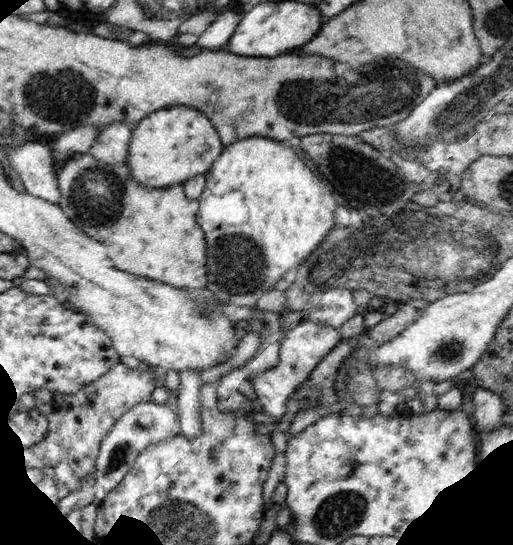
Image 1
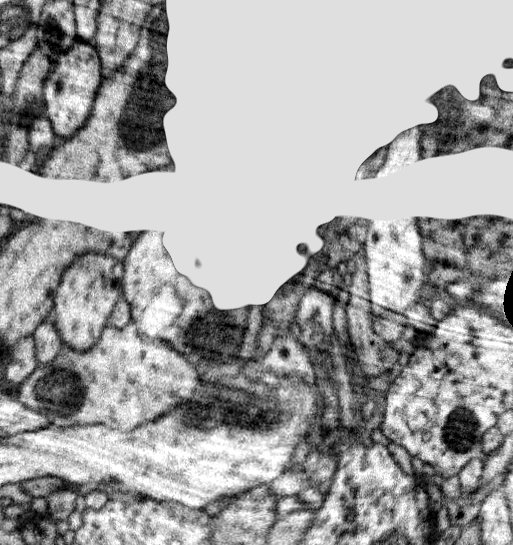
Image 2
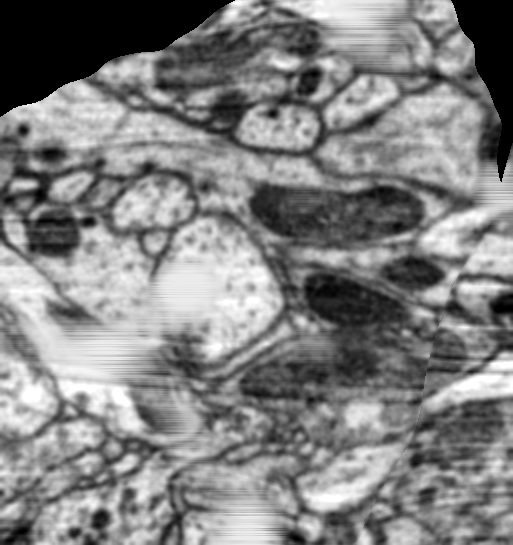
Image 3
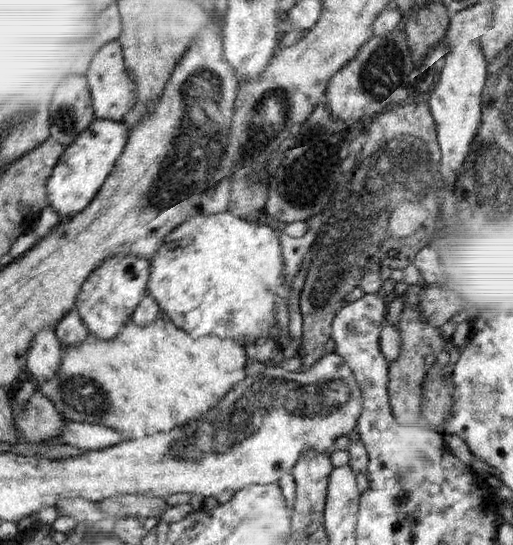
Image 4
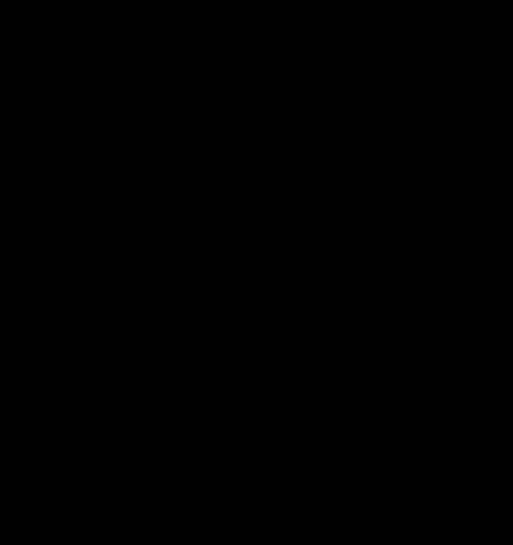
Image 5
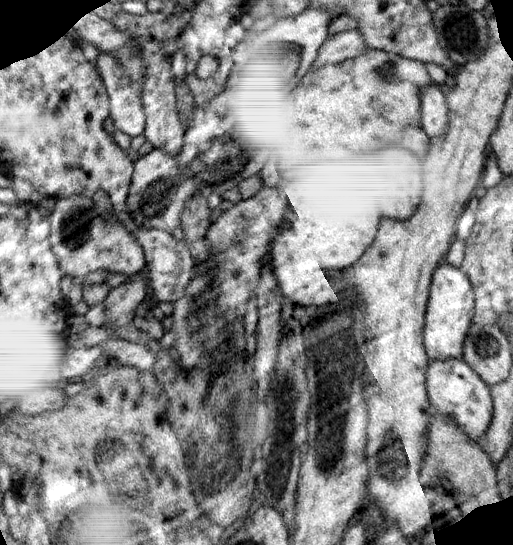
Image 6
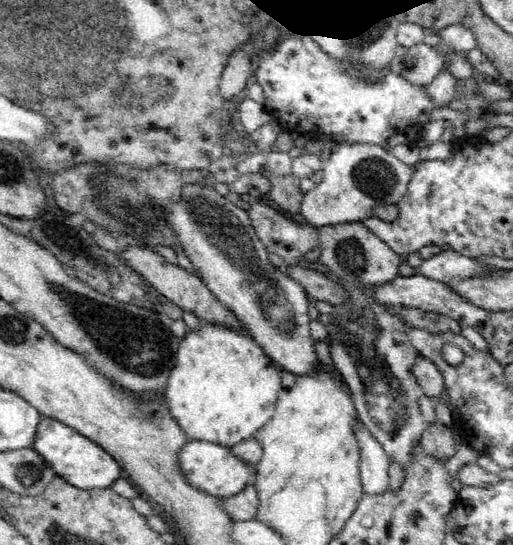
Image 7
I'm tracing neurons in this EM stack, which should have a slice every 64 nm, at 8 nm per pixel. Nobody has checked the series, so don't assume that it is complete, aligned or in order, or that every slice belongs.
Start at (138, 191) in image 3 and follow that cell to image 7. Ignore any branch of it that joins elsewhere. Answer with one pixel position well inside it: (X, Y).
(217, 469)

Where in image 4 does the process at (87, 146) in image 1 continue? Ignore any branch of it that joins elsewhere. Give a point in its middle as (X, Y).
(45, 354)

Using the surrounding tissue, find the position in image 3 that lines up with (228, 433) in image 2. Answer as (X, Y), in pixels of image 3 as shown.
(129, 392)

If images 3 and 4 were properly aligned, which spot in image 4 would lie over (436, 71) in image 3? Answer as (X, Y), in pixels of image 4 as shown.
(112, 6)

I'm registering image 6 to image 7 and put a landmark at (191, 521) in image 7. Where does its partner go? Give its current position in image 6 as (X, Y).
(455, 184)

